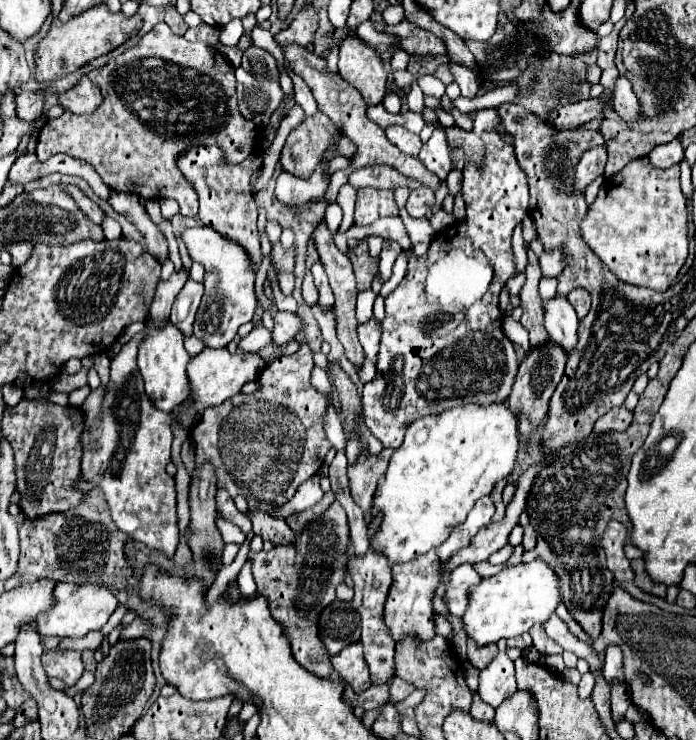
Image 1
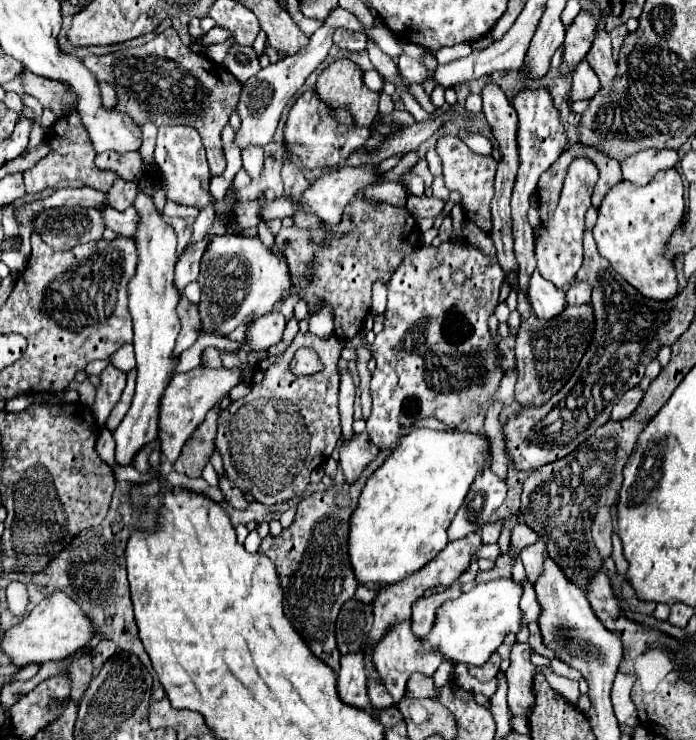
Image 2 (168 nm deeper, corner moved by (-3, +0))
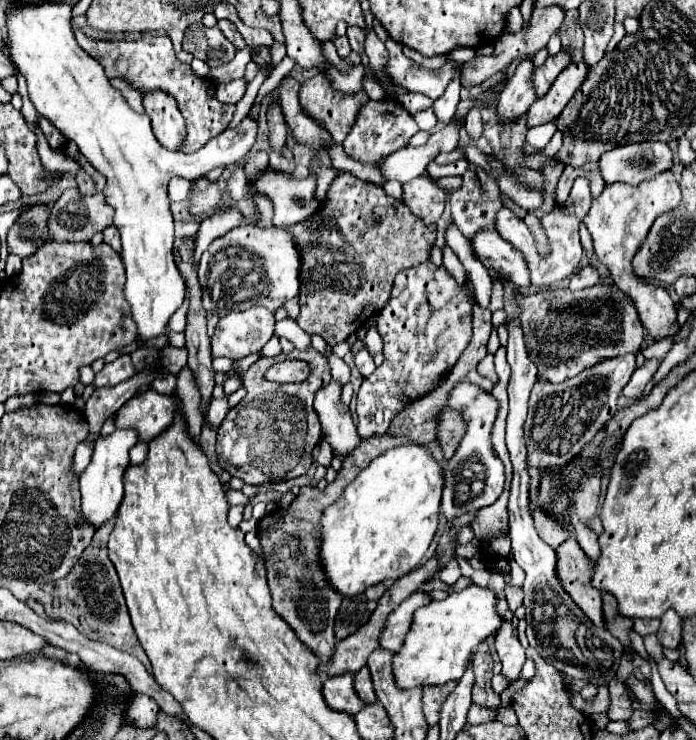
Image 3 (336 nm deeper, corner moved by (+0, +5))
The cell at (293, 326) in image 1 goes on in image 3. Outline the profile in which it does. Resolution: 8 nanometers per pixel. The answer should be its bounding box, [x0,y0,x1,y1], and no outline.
[211,307,275,361]

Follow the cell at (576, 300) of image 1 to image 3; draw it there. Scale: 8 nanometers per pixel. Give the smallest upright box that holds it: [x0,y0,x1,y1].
[569,265,599,291]

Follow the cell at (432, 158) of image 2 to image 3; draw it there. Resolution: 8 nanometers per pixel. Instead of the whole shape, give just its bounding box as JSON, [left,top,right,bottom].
[434,147,464,165]

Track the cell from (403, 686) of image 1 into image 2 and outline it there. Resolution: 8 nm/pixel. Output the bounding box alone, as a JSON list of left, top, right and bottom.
[406,674,438,698]

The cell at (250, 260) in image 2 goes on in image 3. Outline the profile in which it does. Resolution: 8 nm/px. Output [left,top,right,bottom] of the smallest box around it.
[199,223,301,317]

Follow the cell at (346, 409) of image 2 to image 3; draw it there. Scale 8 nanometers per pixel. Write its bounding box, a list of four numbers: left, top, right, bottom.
[327,347,349,385]

